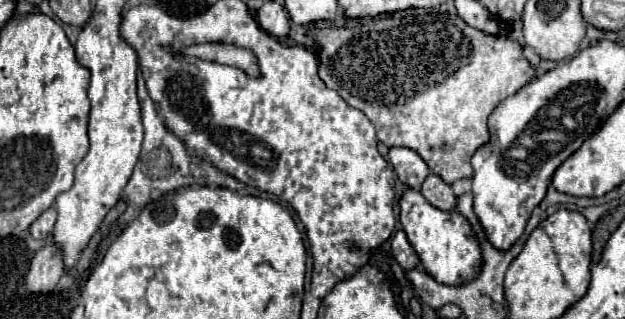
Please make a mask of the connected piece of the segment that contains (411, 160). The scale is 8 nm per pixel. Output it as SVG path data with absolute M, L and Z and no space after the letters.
M405 146L389 148L387 160L393 166L395 174L399 176L399 180L413 190L419 190L429 174L429 166L425 164L425 160L411 148Z

